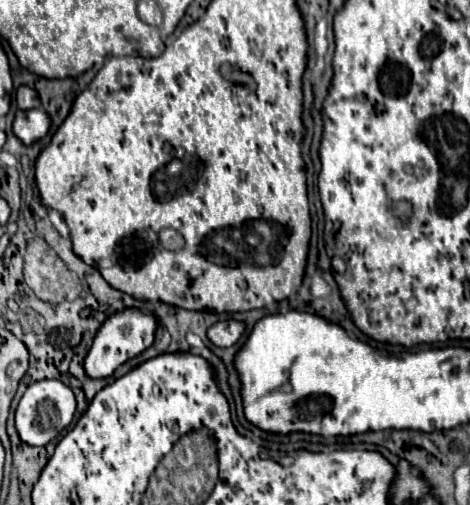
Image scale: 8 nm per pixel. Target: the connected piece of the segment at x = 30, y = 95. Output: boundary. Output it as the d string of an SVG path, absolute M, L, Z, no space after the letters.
M20 86L16 90L16 106L20 110L32 110L32 108L38 108L40 106L40 100L38 100L38 94L36 90L28 88L28 86Z

